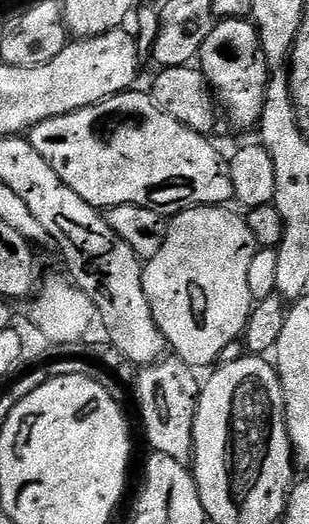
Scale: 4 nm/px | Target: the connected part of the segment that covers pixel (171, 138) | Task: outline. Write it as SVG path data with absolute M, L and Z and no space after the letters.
M137 92L120 93L103 103L95 103L91 107L83 107L74 113L59 115L55 119L39 123L34 129L29 130L27 139L31 143L31 147L35 147L35 151L39 151L39 155L43 155L43 159L47 159L47 163L51 163L55 175L59 175L59 179L63 179L63 183L67 183L67 187L71 187L71 191L75 191L75 195L79 195L79 199L87 199L87 203L91 203L96 209L104 211L120 205L134 205L135 207L147 207L162 215L172 215L204 205L228 206L234 200L234 196L226 158L224 156L221 158L220 151L209 142L210 138L206 134L197 133L191 127L171 119L171 115L167 115L153 102L153 98L148 92Z

